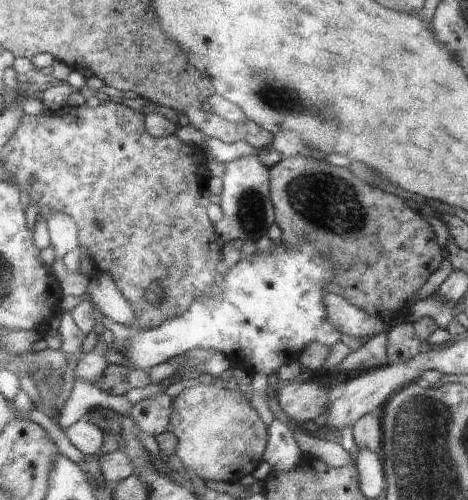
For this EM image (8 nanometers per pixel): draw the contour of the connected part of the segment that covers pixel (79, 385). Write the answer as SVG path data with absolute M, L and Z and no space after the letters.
M75 379L70 397L59 416L58 423L63 429L82 419L85 413L92 409L127 413L132 404L123 396L115 396L105 392L98 384L88 383L84 379Z

